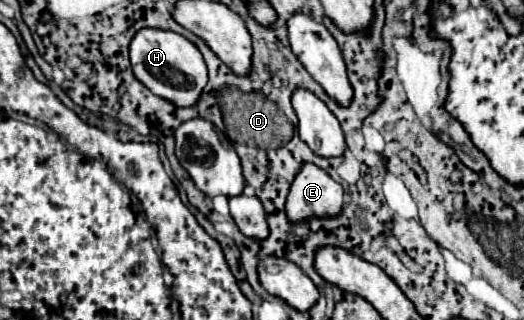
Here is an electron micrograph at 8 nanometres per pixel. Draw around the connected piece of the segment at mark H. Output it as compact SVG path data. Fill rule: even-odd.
M152 27L140 29L130 43L130 63L134 77L144 87L148 87L154 95L172 101L174 105L180 107L194 105L208 81L206 65L198 47L174 31L152 29Z

